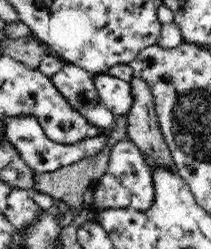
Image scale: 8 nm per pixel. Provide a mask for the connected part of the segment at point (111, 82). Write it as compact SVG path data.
M107 73L92 75L101 101L115 116L126 115L132 105L130 82L125 82Z

